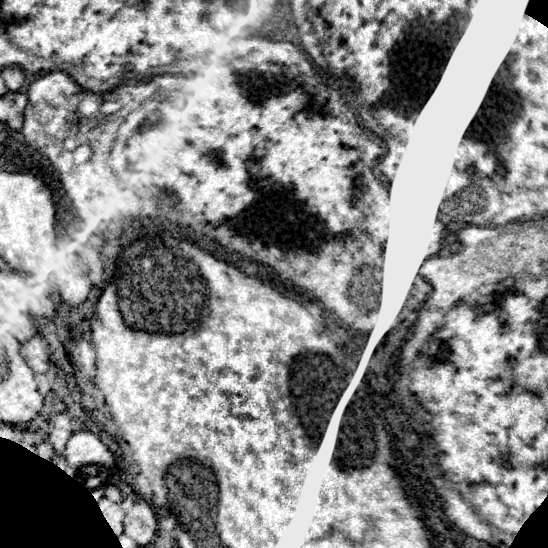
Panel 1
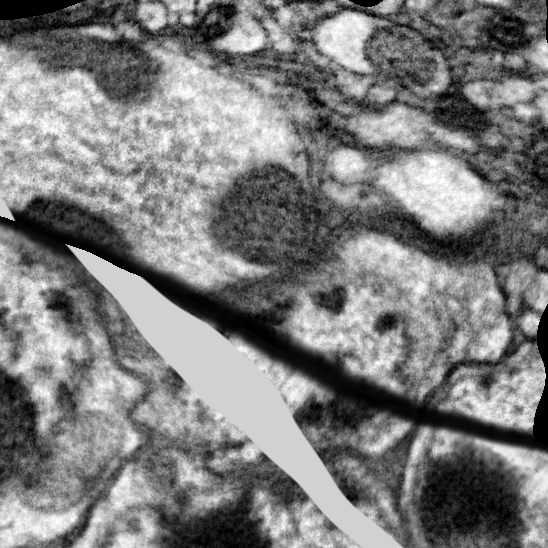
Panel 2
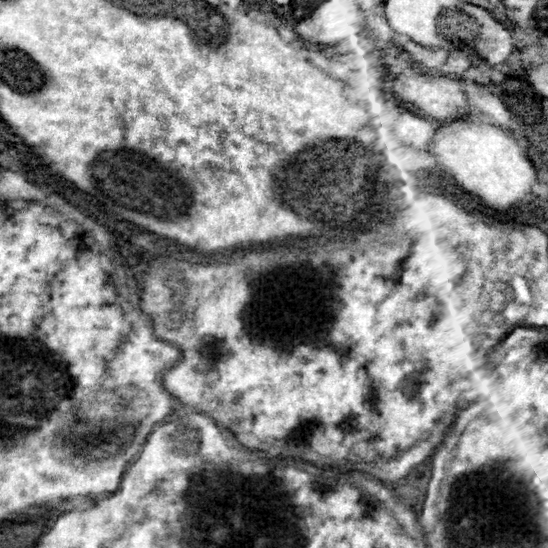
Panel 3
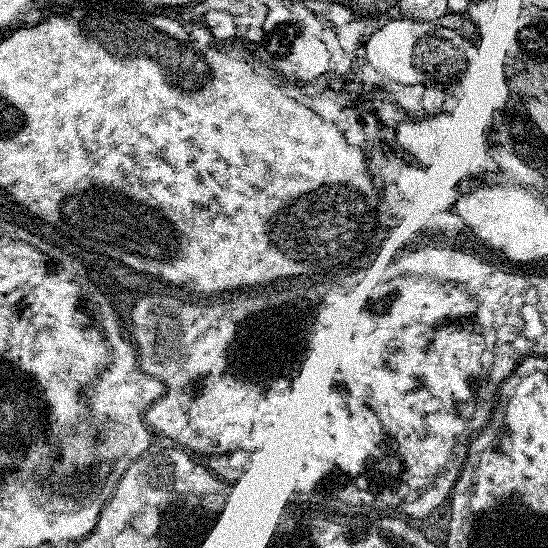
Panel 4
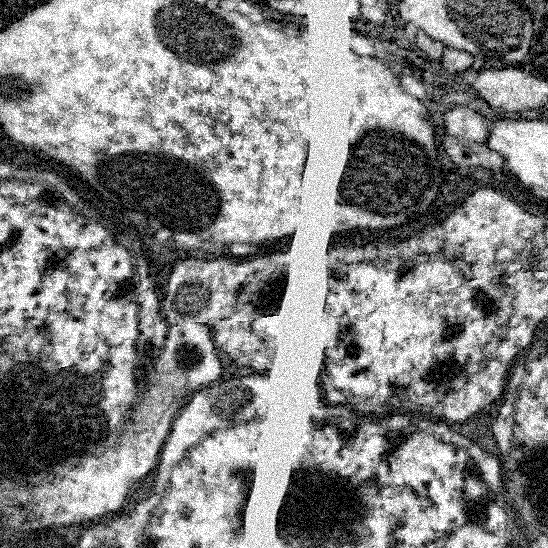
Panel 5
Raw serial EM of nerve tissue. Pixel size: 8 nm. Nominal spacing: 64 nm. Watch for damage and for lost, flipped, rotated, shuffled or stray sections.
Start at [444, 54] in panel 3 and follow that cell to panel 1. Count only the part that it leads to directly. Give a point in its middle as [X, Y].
[35, 352]

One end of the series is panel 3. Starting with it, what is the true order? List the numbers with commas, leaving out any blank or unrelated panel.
3, 4, 2, 1, 5

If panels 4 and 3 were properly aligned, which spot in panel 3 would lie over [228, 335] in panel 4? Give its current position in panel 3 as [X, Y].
[241, 296]

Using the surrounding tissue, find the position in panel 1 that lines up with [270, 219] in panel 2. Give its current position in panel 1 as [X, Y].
[162, 295]

